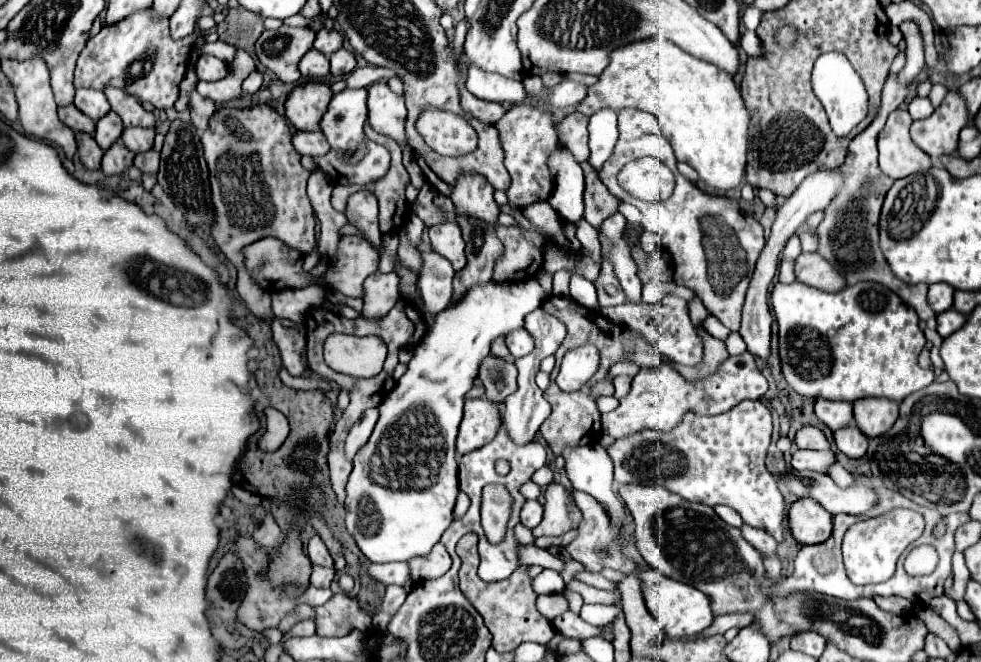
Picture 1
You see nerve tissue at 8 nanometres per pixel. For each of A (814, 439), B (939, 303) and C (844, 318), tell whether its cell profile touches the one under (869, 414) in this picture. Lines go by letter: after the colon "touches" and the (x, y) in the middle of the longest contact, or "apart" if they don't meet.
A: apart
B: apart
C: touches (877, 396)

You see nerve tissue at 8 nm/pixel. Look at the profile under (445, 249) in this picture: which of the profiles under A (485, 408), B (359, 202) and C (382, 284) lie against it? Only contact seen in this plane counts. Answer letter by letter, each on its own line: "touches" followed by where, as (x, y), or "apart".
A: apart
B: apart
C: apart

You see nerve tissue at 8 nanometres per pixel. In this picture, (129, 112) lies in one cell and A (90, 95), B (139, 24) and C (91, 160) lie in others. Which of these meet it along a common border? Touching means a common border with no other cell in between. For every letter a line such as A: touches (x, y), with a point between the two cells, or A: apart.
A: touches (106, 98)
B: touches (124, 90)
C: apart

